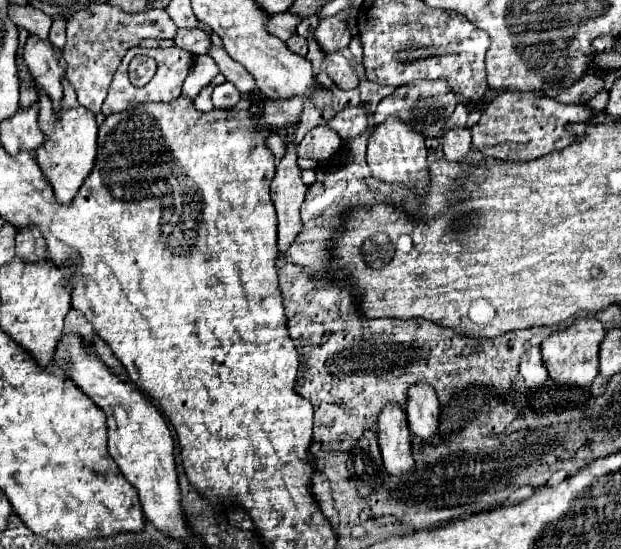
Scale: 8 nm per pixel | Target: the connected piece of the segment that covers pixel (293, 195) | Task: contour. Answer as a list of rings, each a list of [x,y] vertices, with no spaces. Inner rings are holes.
[[[292,120],[286,124],[288,150],[286,156],[276,166],[276,176],[272,180],[272,202],[278,214],[278,250],[288,250],[294,238],[302,230],[300,222],[300,206],[308,192],[306,184],[300,178],[298,154],[294,146],[294,132],[300,120]]]

